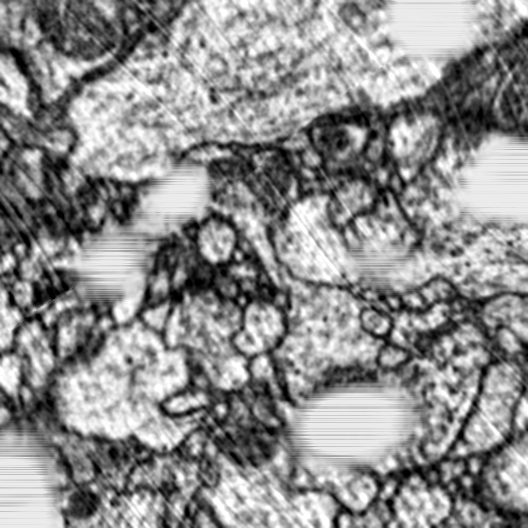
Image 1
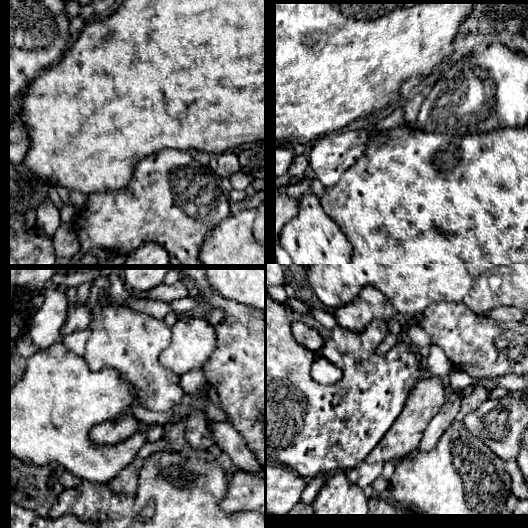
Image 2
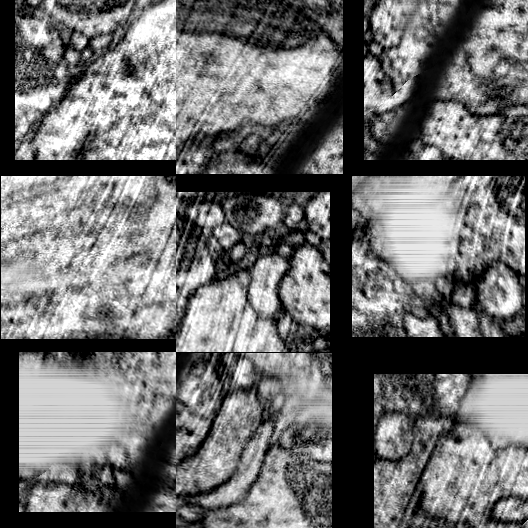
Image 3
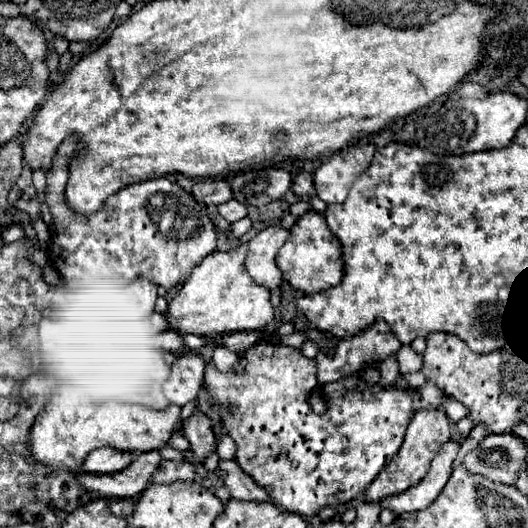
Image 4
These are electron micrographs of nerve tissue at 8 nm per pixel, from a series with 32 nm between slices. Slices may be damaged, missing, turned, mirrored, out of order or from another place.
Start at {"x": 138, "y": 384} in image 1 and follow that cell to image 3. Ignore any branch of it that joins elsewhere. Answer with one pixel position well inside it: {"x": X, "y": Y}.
{"x": 471, "y": 474}

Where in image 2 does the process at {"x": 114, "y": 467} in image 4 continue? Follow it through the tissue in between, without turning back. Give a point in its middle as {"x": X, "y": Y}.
{"x": 103, "y": 434}

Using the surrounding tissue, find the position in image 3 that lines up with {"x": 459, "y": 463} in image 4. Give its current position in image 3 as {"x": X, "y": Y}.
{"x": 272, "y": 449}

